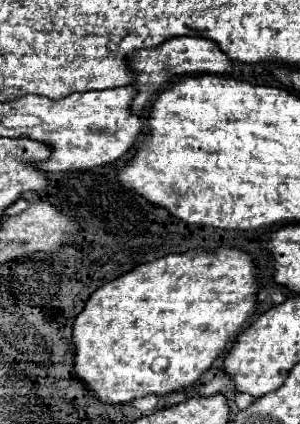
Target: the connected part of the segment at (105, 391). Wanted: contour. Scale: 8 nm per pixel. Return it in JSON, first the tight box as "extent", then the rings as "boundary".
{"extent":[73,247,259,405],"boundary":[[[221,247],[215,253],[191,251],[185,255],[167,255],[143,263],[115,281],[101,285],[73,321],[75,377],[83,381],[95,399],[107,405],[183,391],[225,351],[227,339],[233,345],[239,329],[255,311],[257,289],[259,281],[251,255],[231,247]]]}

